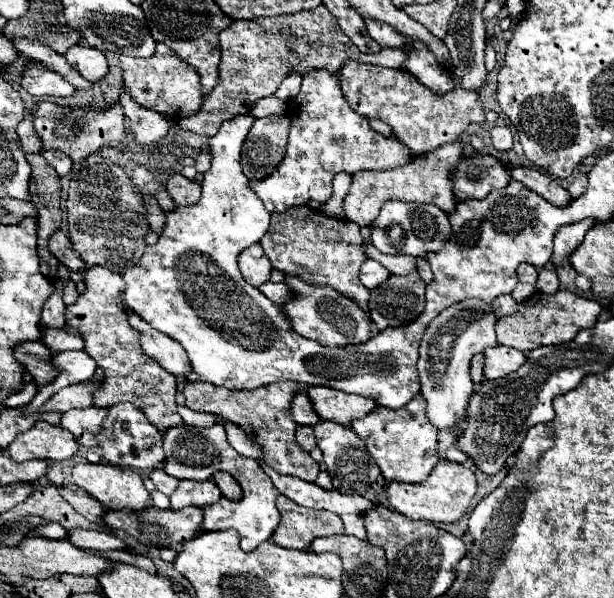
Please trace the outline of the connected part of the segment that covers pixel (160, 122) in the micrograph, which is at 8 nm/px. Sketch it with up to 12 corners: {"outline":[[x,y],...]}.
{"outline":[[124,87],[120,103],[136,143],[156,143],[176,125],[134,103]]}

